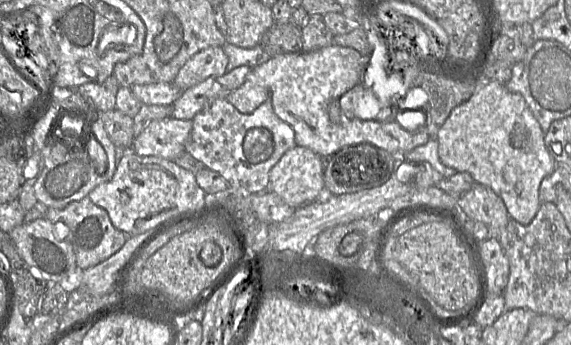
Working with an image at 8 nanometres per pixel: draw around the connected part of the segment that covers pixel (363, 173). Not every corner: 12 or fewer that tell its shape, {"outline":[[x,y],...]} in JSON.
{"outline":[[368,143],[324,159],[324,196],[386,183],[395,158]]}

